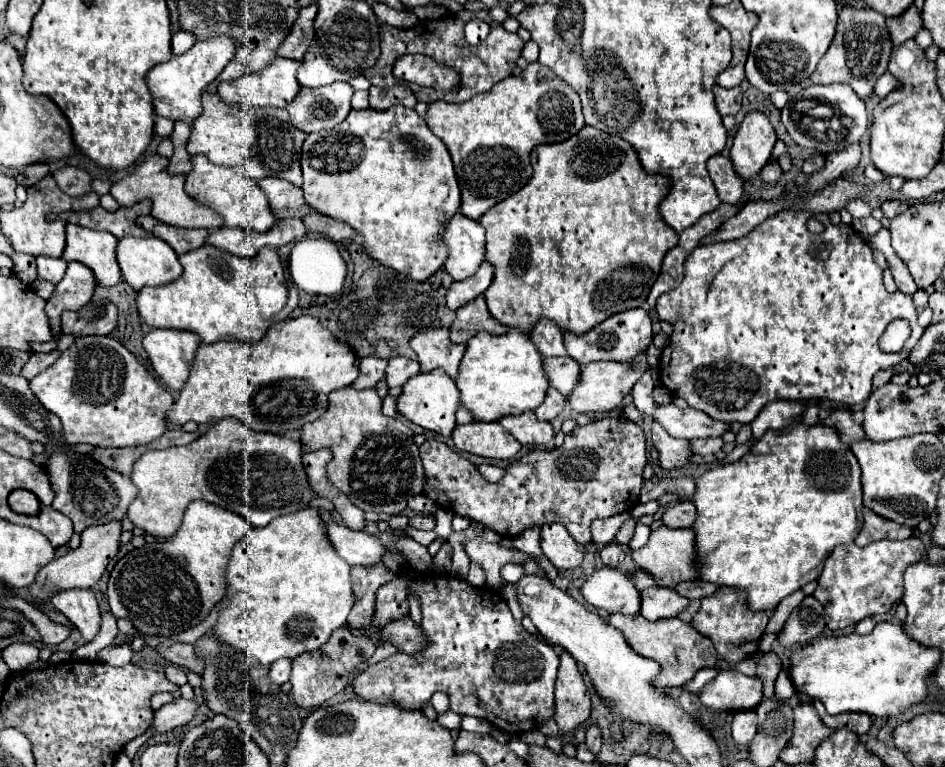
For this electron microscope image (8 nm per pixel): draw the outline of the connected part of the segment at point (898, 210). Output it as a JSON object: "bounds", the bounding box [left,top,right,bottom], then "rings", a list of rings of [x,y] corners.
{"bounds":[880,200,906,218],"rings":[[[888,200],[880,208],[882,208],[882,212],[884,212],[886,218],[894,218],[894,216],[898,216],[898,214],[902,214],[906,210],[904,202],[900,202],[900,200]]]}

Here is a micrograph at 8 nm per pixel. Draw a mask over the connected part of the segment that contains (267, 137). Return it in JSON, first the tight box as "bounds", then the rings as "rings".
{"bounds":[190,90,306,186],"rings":[[[208,90],[202,94],[202,108],[202,114],[190,124],[190,154],[204,154],[214,164],[242,168],[242,174],[252,180],[274,176],[302,186],[300,150],[306,134],[292,126],[288,110],[244,108],[240,104],[226,104]]]}

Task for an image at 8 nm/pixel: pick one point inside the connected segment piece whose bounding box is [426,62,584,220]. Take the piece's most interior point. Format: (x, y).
(490, 137)

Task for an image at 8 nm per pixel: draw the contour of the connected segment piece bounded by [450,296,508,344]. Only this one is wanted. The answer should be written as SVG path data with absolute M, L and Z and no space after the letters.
M478 296L472 300L472 304L466 304L464 308L456 310L456 320L450 326L450 340L454 344L468 342L472 336L476 336L480 330L486 330L490 334L504 334L508 328L496 322L484 302L484 296Z

